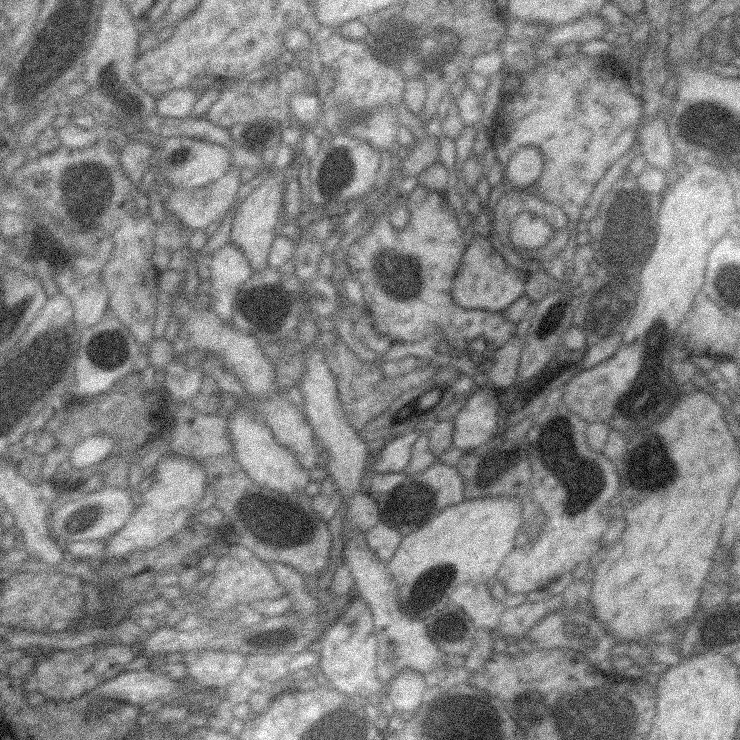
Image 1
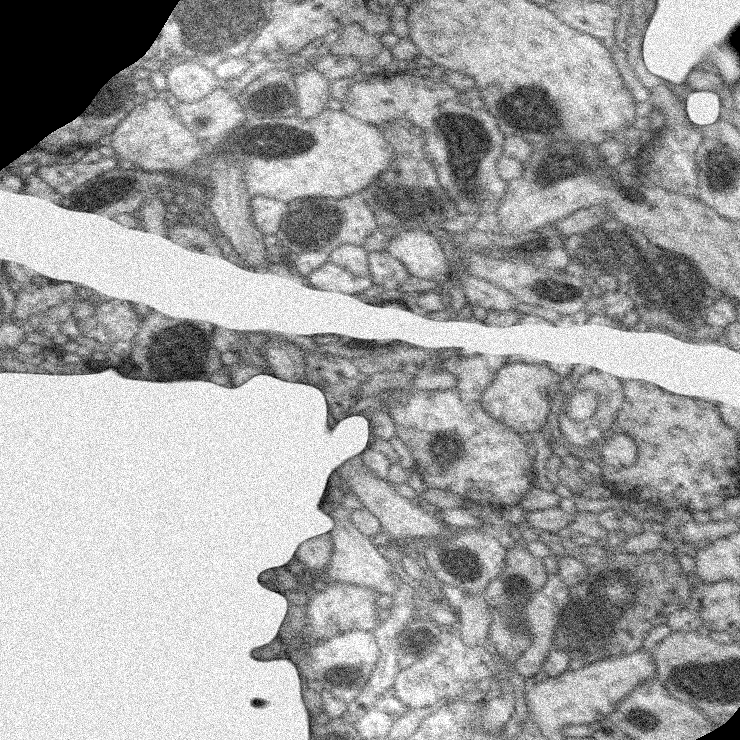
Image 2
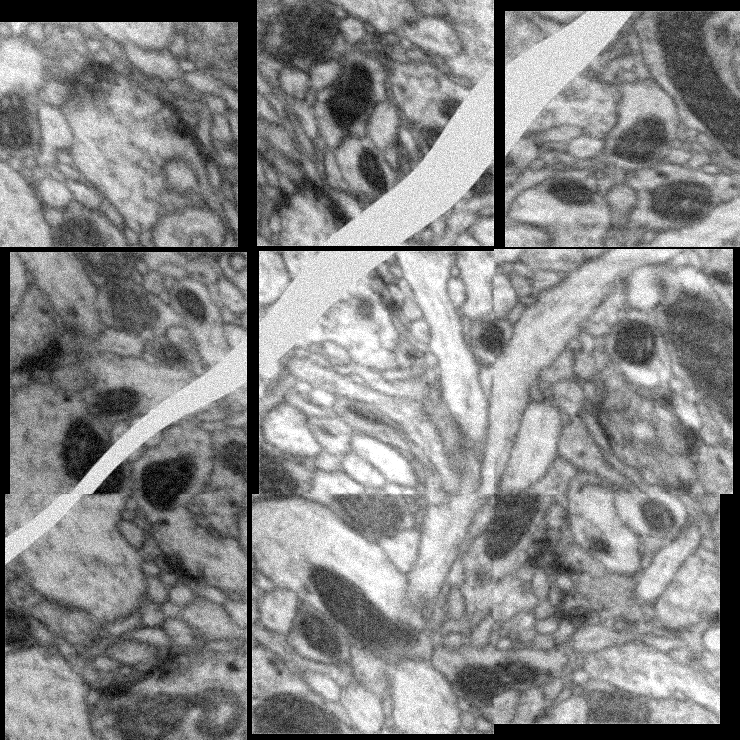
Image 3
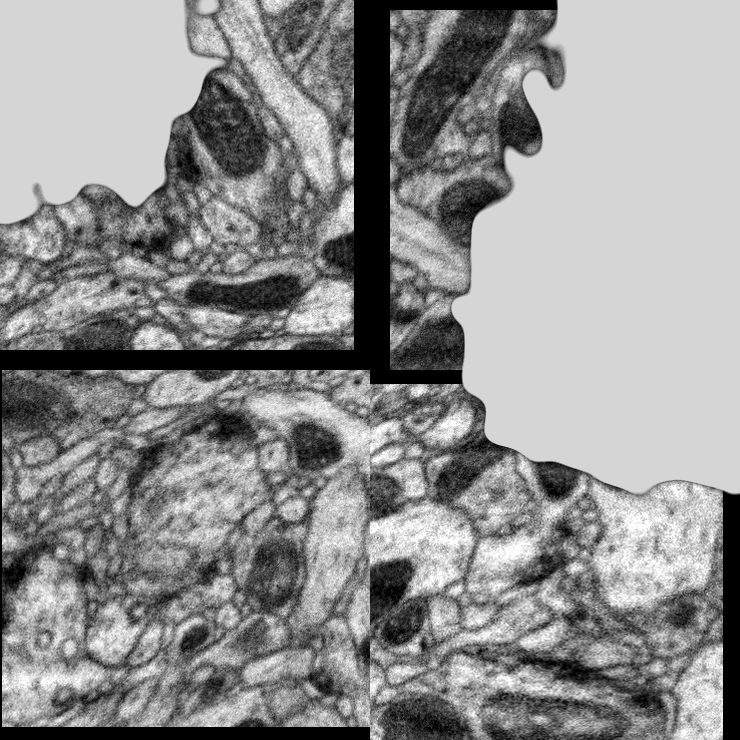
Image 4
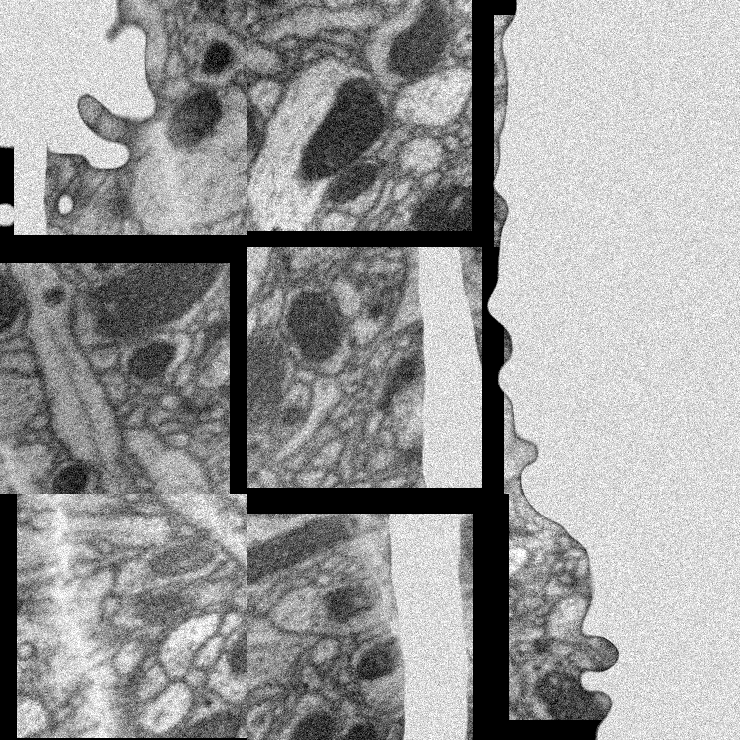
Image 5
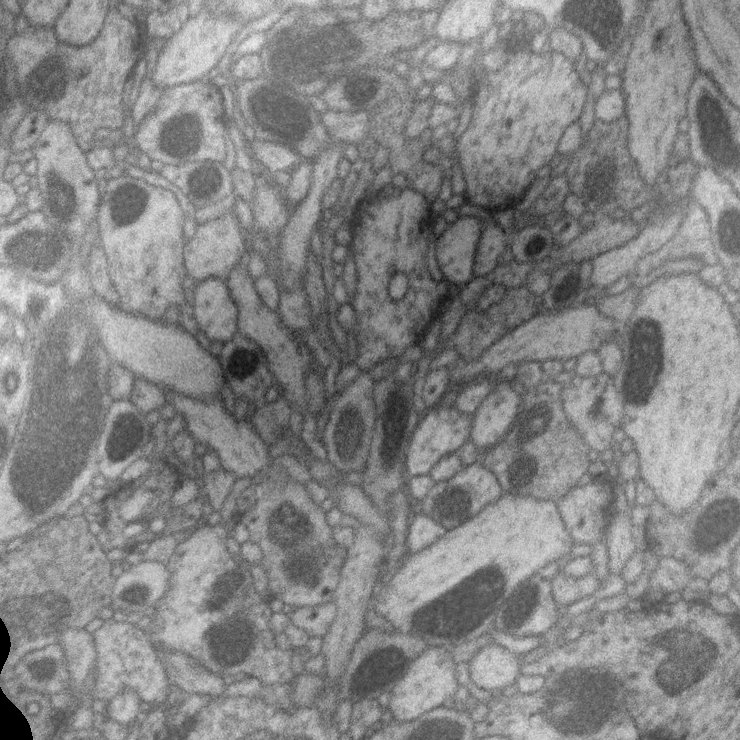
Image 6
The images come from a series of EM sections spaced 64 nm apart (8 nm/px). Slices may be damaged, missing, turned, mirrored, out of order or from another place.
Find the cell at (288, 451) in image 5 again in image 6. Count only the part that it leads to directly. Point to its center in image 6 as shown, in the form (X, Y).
(346, 128)

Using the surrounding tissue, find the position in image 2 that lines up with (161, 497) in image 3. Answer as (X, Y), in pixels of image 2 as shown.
(456, 125)

